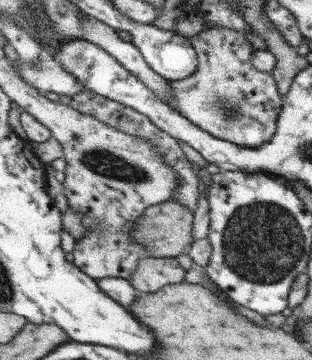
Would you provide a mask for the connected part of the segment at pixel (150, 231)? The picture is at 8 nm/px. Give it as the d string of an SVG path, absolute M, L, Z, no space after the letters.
M170 200L148 208L131 236L147 246L150 257L170 258L190 253L195 240L195 211L179 200Z

